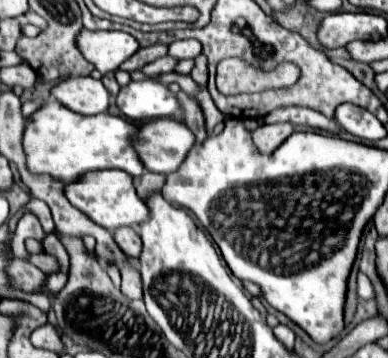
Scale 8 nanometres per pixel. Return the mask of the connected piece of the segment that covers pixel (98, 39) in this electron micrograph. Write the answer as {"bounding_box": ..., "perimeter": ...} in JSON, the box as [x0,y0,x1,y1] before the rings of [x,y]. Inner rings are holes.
{"bounding_box":[77,28,139,74],"perimeter":[[[83,28],[77,34],[77,48],[101,74],[107,74],[135,54],[139,42],[127,32],[91,32]]]}

